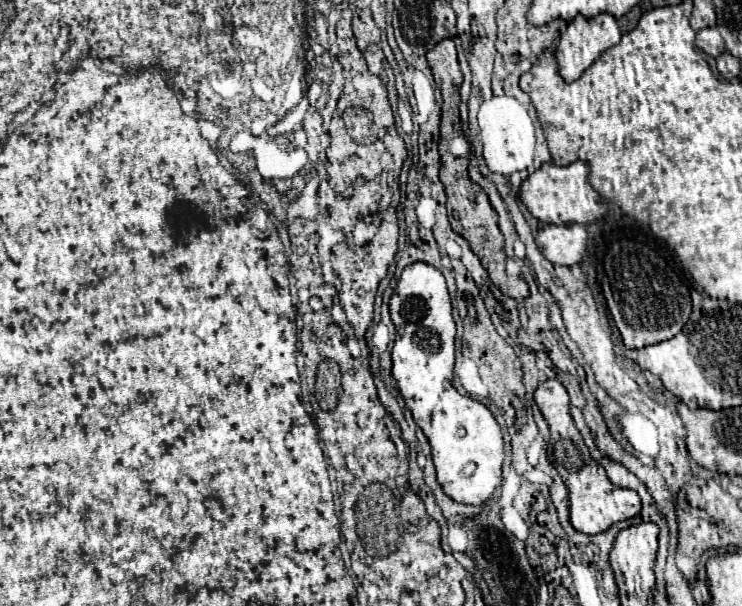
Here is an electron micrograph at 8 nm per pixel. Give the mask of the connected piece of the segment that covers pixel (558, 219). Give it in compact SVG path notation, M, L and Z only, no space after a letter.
M552 162L542 164L522 182L520 200L530 214L544 224L588 224L606 214L606 206L602 204L598 192L594 192L588 184L588 168L584 162L574 162L568 166L556 166Z

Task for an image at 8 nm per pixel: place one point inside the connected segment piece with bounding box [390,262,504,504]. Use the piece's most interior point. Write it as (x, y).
(467, 450)

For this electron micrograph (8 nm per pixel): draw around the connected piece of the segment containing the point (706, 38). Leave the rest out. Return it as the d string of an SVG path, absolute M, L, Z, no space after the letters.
M704 28L696 34L696 46L700 50L704 50L708 56L720 56L726 48L724 48L724 40L720 38L720 32L716 28Z

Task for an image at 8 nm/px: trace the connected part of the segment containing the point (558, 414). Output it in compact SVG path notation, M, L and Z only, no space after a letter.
M546 380L534 390L538 404L550 430L550 460L562 476L570 498L570 524L584 534L600 534L618 520L628 520L640 514L640 496L634 490L620 490L608 482L604 470L592 460L580 432L574 428L568 410L568 392L558 380Z

